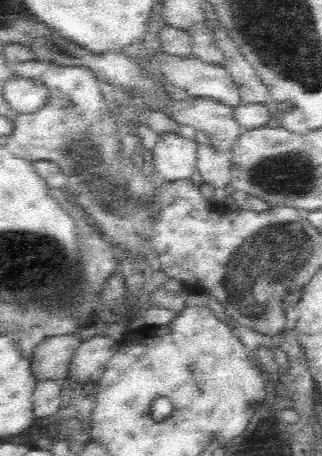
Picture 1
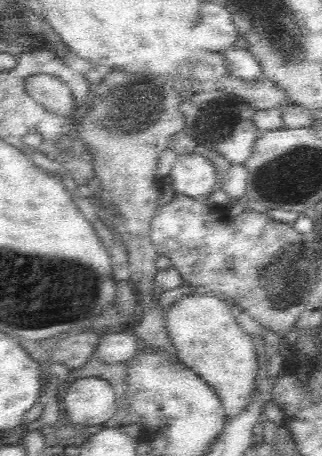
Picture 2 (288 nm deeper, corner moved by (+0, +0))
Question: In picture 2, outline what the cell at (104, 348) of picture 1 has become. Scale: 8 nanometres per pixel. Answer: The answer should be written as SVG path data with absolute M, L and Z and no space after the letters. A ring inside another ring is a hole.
M104 332L94 356L100 358L102 362L108 362L110 366L120 366L122 362L128 362L136 358L138 352L138 340L132 332Z

